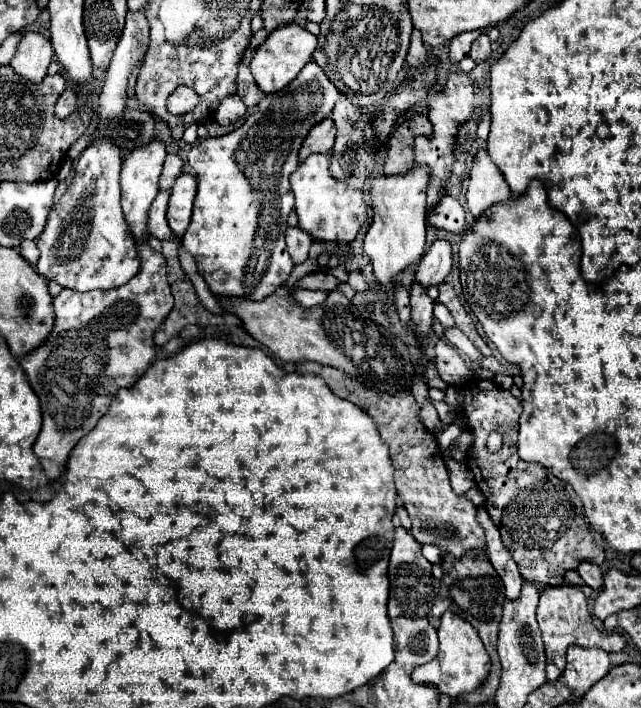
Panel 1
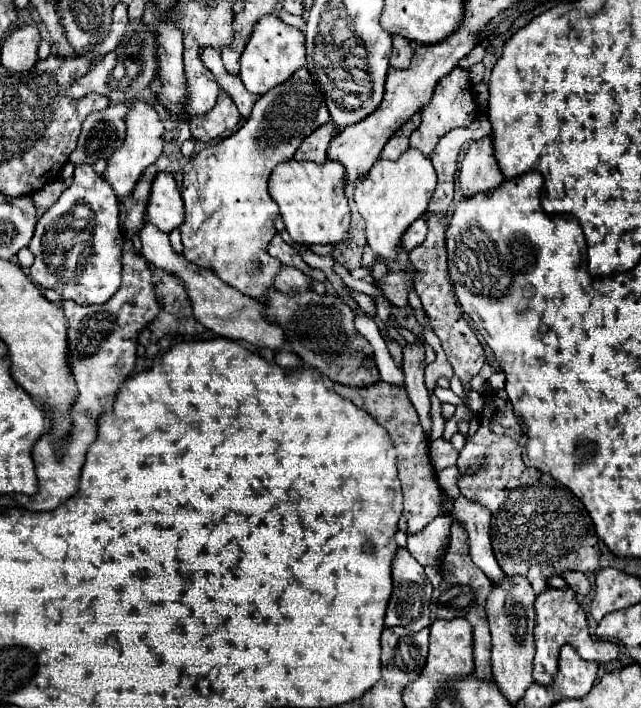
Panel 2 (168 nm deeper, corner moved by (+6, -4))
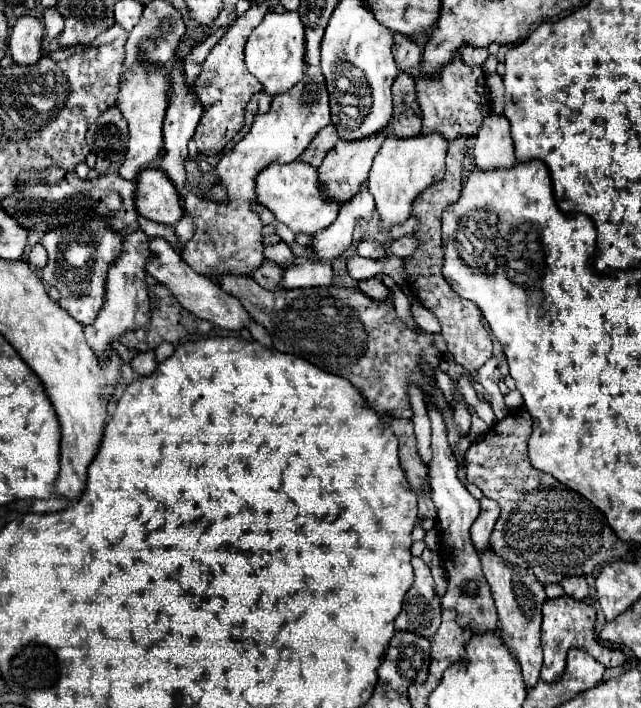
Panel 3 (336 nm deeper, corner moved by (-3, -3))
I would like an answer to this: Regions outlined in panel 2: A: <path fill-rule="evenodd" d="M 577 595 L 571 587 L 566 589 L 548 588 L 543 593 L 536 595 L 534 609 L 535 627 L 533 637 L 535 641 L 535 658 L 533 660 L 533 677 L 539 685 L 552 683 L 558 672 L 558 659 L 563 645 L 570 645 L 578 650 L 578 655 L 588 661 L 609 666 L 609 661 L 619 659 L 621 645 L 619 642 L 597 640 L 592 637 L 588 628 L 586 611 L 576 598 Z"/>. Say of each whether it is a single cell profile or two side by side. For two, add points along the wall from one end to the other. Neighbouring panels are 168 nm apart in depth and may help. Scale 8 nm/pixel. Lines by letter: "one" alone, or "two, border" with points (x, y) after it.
A: one

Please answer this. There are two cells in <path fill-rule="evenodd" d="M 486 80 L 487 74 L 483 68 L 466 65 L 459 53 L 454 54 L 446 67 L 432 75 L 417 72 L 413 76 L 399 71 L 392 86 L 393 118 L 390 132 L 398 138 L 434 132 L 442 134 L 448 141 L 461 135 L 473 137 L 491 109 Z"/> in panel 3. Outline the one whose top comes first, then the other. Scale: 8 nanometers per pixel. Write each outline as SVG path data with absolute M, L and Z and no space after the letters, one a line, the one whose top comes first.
M456 53L452 61L438 72L432 75L417 72L414 77L416 97L422 117L421 133L438 132L448 141L455 140L461 135L473 137L478 133L482 120L491 109L485 84L487 74L482 67L466 65L460 54Z
M399 71L392 86L393 118L390 132L398 138L412 138L422 131L422 117L417 102L415 77Z

